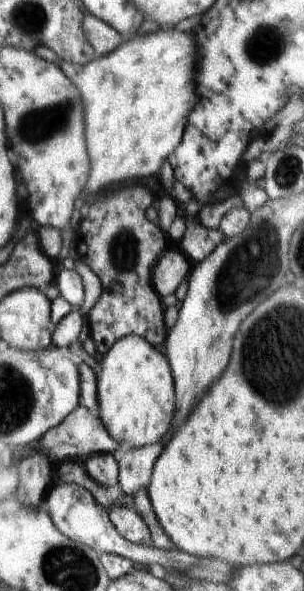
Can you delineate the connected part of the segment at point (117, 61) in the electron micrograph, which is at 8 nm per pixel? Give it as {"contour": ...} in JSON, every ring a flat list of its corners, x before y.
{"contour":[[159,29,158,33,134,36,123,42,108,55,100,56,86,65,60,63,64,75,78,90,83,105,84,127,86,127,86,149,90,157,87,182,75,201,76,217,86,197,102,193,102,189,122,183,124,179,154,177,162,163,180,145,186,117,196,105,192,75,194,75,194,41,188,33]]}

